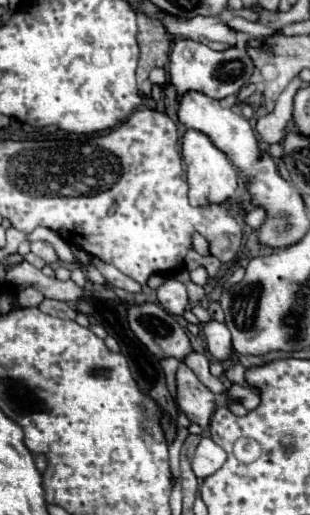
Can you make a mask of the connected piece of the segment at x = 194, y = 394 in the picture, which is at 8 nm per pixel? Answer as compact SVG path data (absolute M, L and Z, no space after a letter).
M180 363L176 371L176 405L180 411L186 413L190 423L200 425L202 429L208 427L210 417L214 413L214 393L206 389L196 373Z

